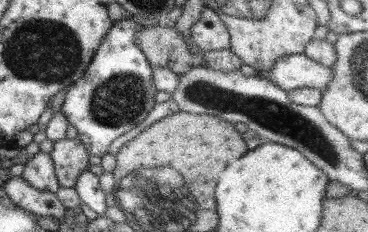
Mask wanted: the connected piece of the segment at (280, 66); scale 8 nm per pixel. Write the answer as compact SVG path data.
M294 54L276 58L266 80L285 92L295 88L322 91L327 81L331 80L331 71L309 60L304 54Z

